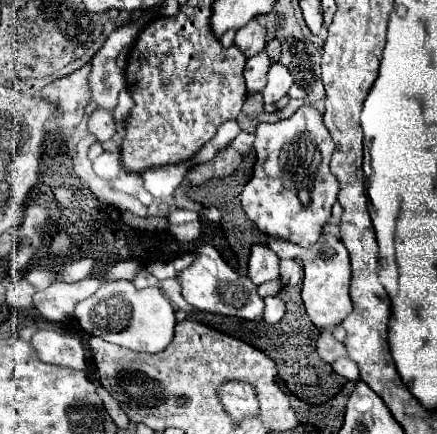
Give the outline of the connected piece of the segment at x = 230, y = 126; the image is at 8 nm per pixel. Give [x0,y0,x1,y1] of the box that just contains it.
[220,119,240,149]

